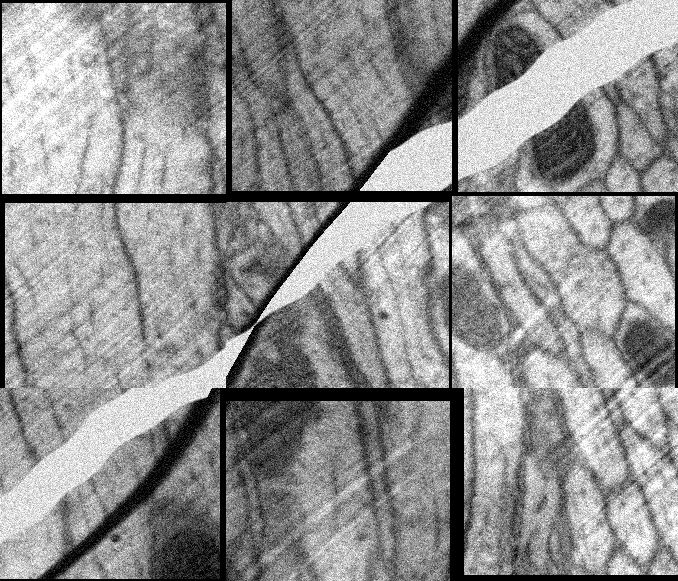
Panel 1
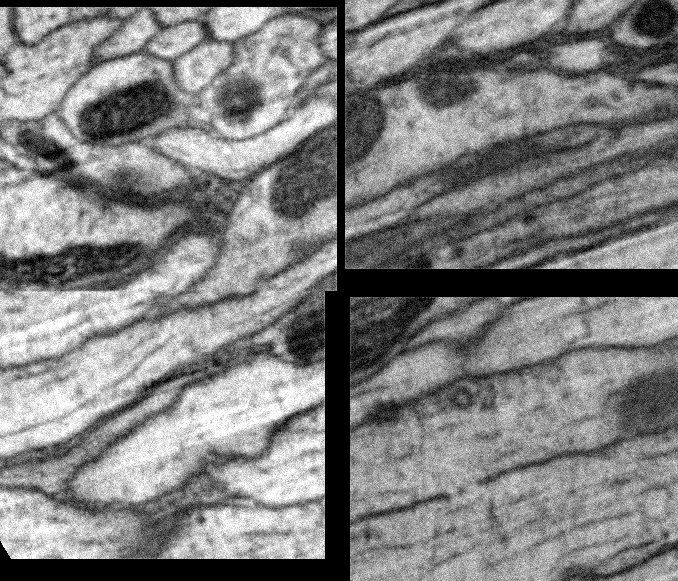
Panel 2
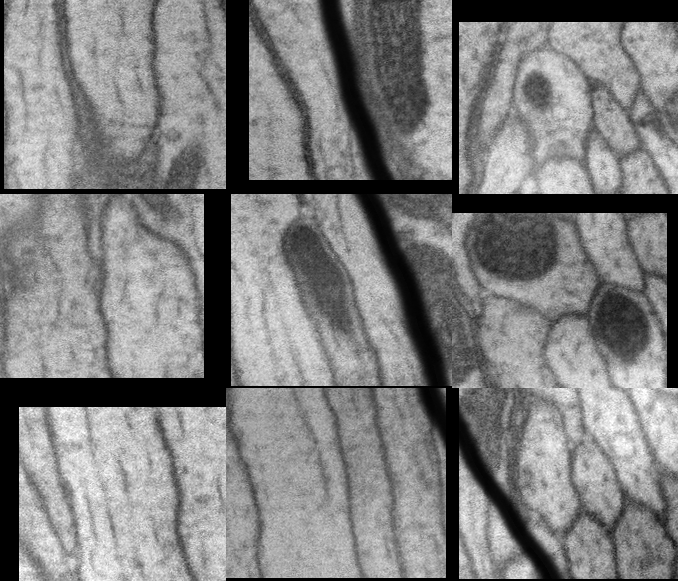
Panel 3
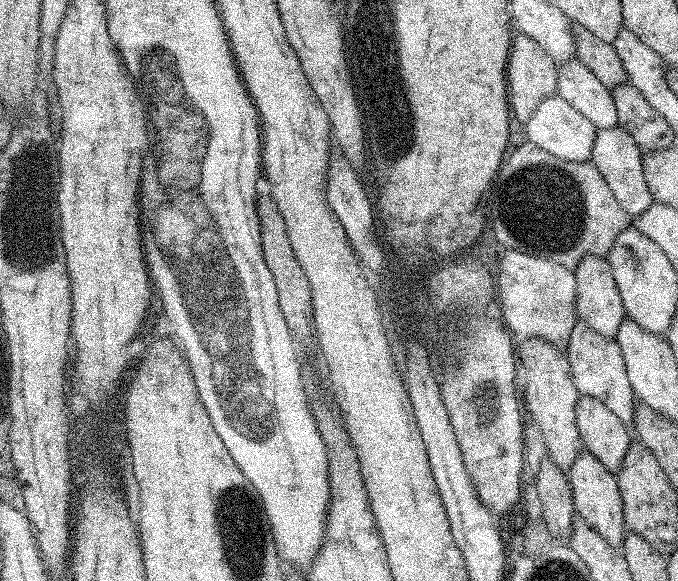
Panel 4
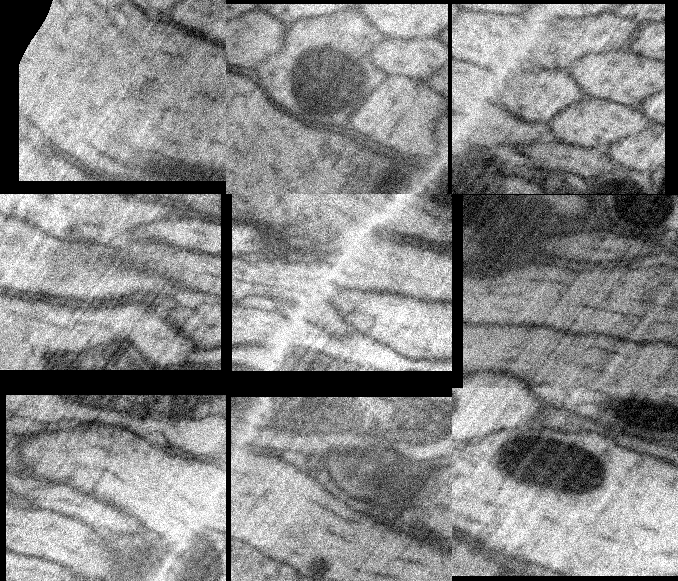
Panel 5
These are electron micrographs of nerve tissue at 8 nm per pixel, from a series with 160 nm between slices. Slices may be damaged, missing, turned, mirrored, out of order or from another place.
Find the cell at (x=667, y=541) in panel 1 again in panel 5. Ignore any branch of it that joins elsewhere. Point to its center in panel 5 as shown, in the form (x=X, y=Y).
(x=462, y=88)

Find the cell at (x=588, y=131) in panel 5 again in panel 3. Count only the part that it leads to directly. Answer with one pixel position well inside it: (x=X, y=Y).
(x=591, y=557)

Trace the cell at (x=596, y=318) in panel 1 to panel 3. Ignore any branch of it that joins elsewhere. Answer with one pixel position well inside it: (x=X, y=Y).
(x=522, y=253)

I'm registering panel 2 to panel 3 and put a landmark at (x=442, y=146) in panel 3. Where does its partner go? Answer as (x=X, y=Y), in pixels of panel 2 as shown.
(x=186, y=213)

